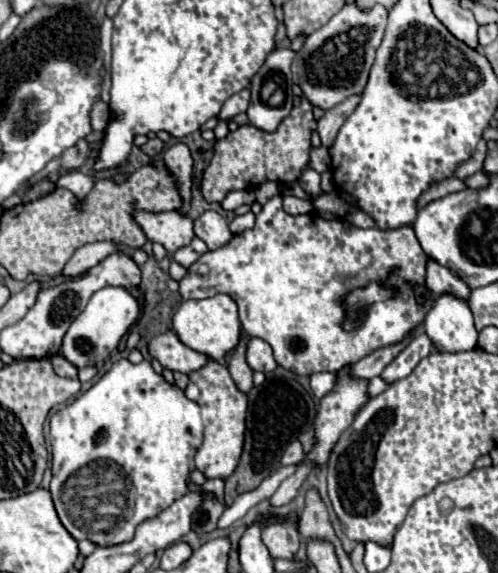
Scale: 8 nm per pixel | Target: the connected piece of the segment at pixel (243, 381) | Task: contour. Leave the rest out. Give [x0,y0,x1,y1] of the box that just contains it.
[228,336,252,392]

